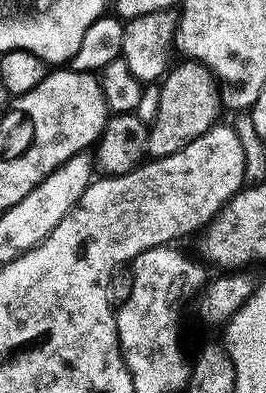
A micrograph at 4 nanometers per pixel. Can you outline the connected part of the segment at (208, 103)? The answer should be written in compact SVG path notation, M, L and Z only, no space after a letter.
M181 60L178 63L160 83L158 112L153 122L148 123L146 151L149 158L162 158L171 156L171 152L179 152L179 148L191 144L191 140L203 136L203 132L218 125L217 113L223 110L219 83L213 73L198 62Z

